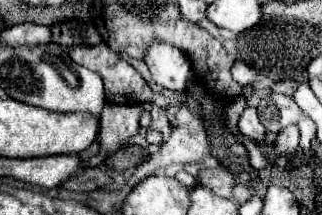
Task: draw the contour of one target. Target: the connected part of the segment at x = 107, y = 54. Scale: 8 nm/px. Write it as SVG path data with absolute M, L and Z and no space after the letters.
M106 43L100 45L76 45L70 47L70 57L74 63L98 73L104 79L104 91L106 91L106 101L108 103L118 103L118 105L144 105L150 103L152 97L152 89L148 87L148 83L136 73L130 71L132 65L128 61L124 61L118 53L114 53Z

